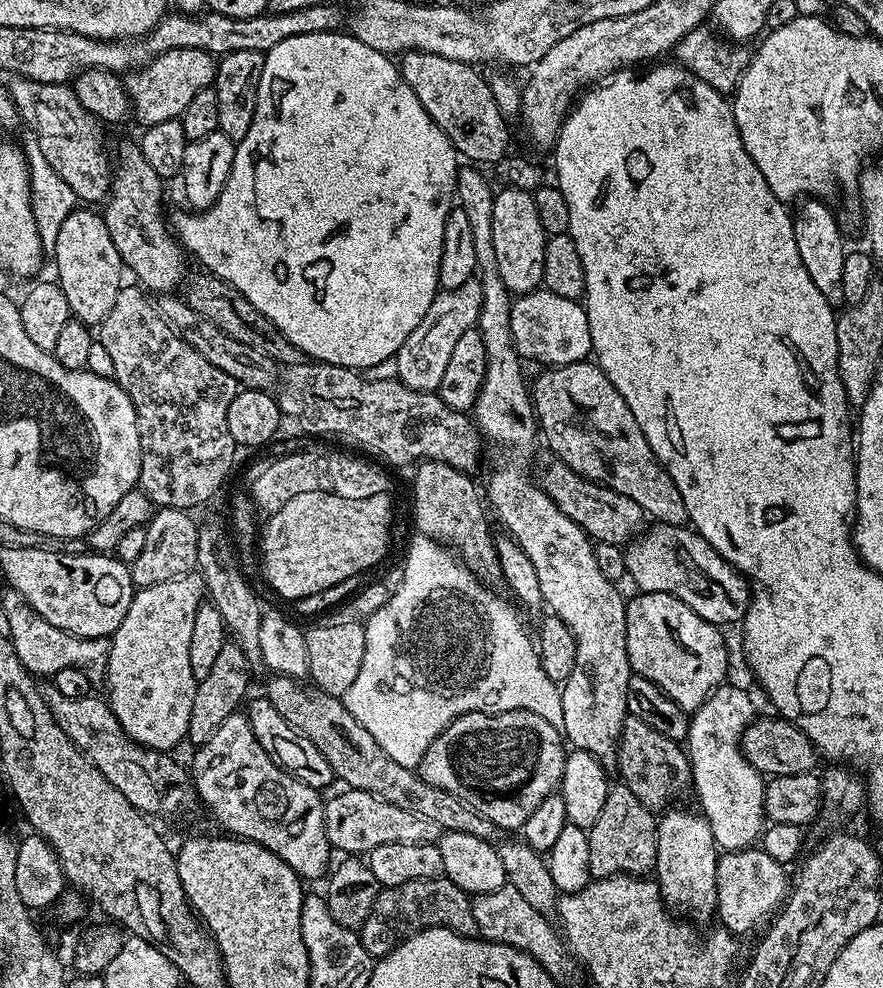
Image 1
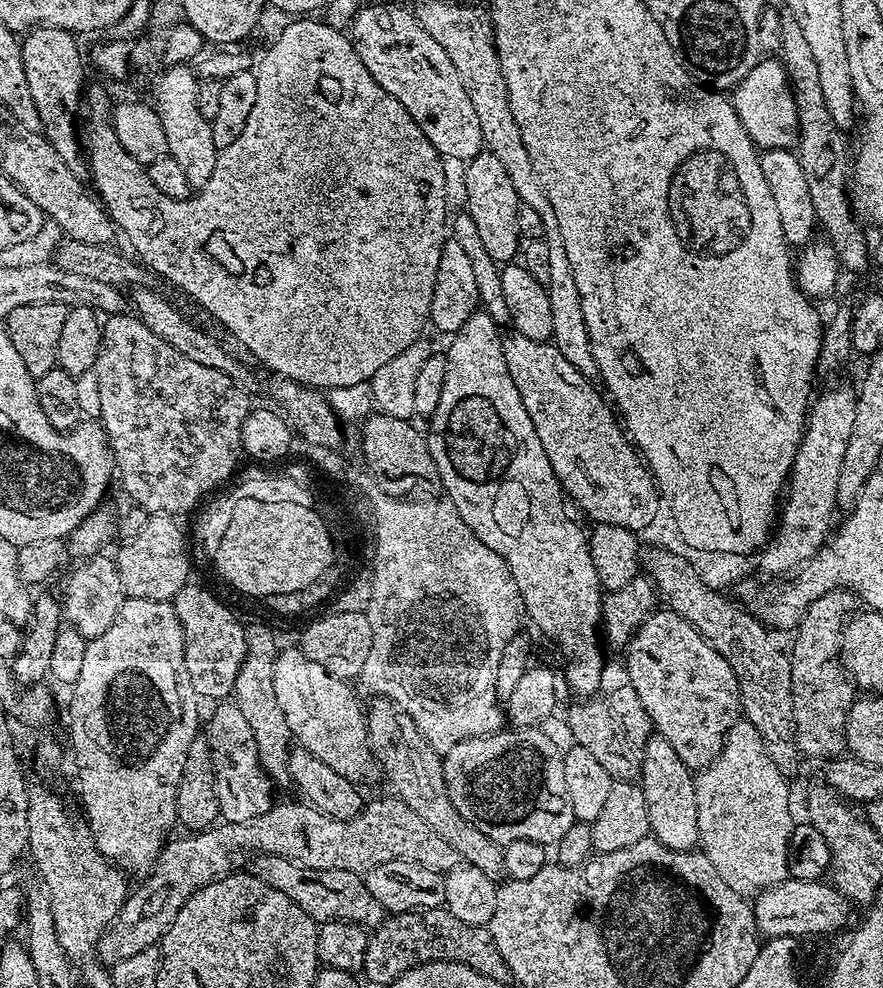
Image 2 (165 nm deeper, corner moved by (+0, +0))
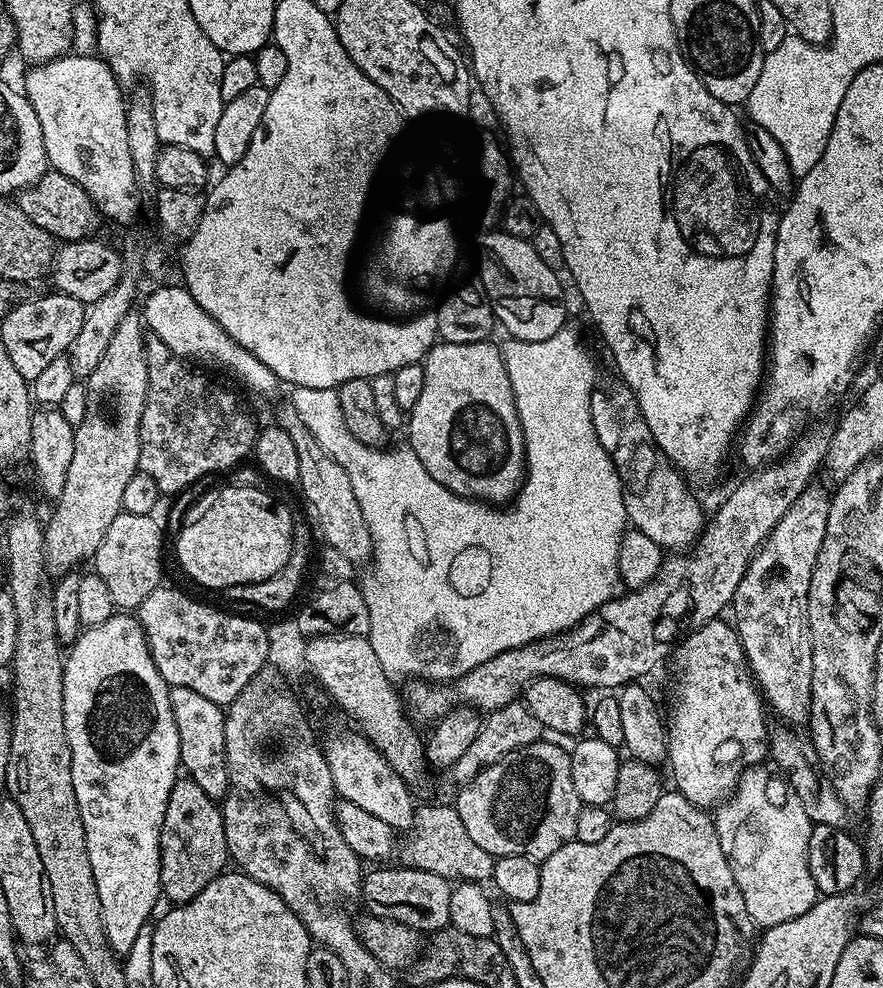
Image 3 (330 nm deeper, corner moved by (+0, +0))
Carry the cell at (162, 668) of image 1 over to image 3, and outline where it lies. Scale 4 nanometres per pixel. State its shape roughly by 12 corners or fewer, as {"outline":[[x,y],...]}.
{"outline":[[139,619],[64,656],[74,798],[117,957],[153,919],[181,771]]}

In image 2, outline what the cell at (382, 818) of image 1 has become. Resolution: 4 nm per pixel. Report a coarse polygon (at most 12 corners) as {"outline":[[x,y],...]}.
{"outline":[[303,799],[169,839],[98,936],[111,966],[159,945],[235,852],[366,874],[461,858],[406,802],[343,820]]}

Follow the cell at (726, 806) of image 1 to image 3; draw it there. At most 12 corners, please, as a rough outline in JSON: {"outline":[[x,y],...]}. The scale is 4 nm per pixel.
{"outline":[[768,766],[715,809],[722,854],[766,929],[818,893],[813,822]]}

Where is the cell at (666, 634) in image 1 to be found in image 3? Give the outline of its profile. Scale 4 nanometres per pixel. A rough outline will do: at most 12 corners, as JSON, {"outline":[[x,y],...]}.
{"outline":[[735,627],[675,645],[675,791],[715,809],[770,724]]}

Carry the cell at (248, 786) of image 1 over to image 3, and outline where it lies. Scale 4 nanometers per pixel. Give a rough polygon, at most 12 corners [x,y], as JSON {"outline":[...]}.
{"outline":[[172,688],[180,763],[212,800],[228,792],[225,709]]}

